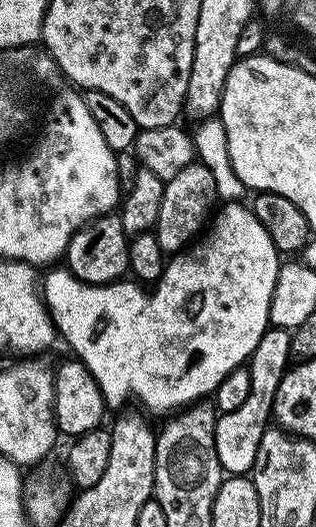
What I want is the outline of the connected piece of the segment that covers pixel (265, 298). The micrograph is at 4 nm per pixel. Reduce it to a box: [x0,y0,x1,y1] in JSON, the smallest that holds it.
[41,201,280,416]

